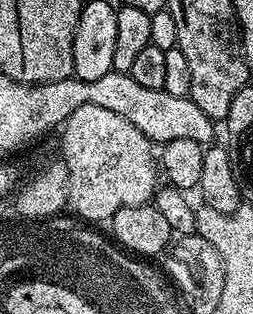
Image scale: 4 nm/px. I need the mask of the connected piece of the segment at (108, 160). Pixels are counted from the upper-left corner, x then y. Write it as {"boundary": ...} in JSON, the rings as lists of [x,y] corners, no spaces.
{"boundary":[[[77,107],[61,126],[63,154],[61,160],[69,175],[70,208],[76,218],[87,223],[110,222],[121,207],[148,204],[157,188],[157,149],[152,141],[129,119],[121,119],[105,107]]]}

